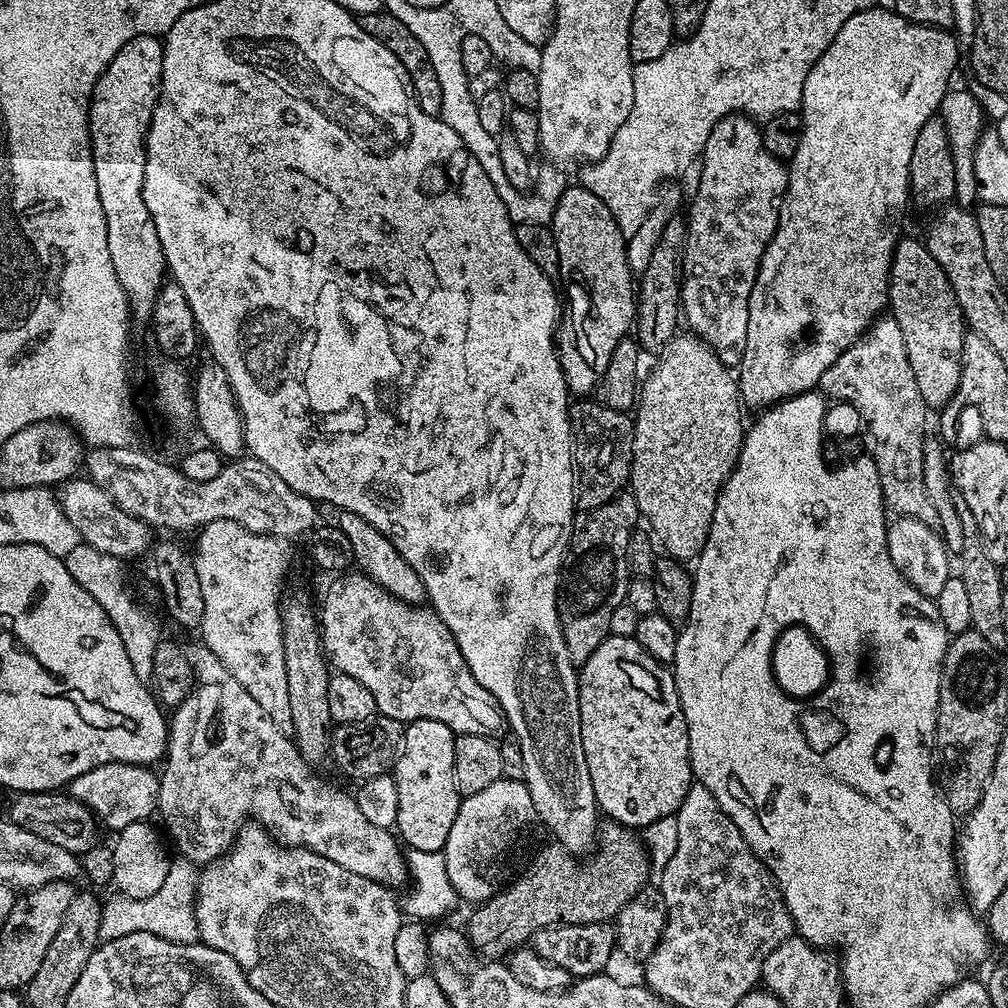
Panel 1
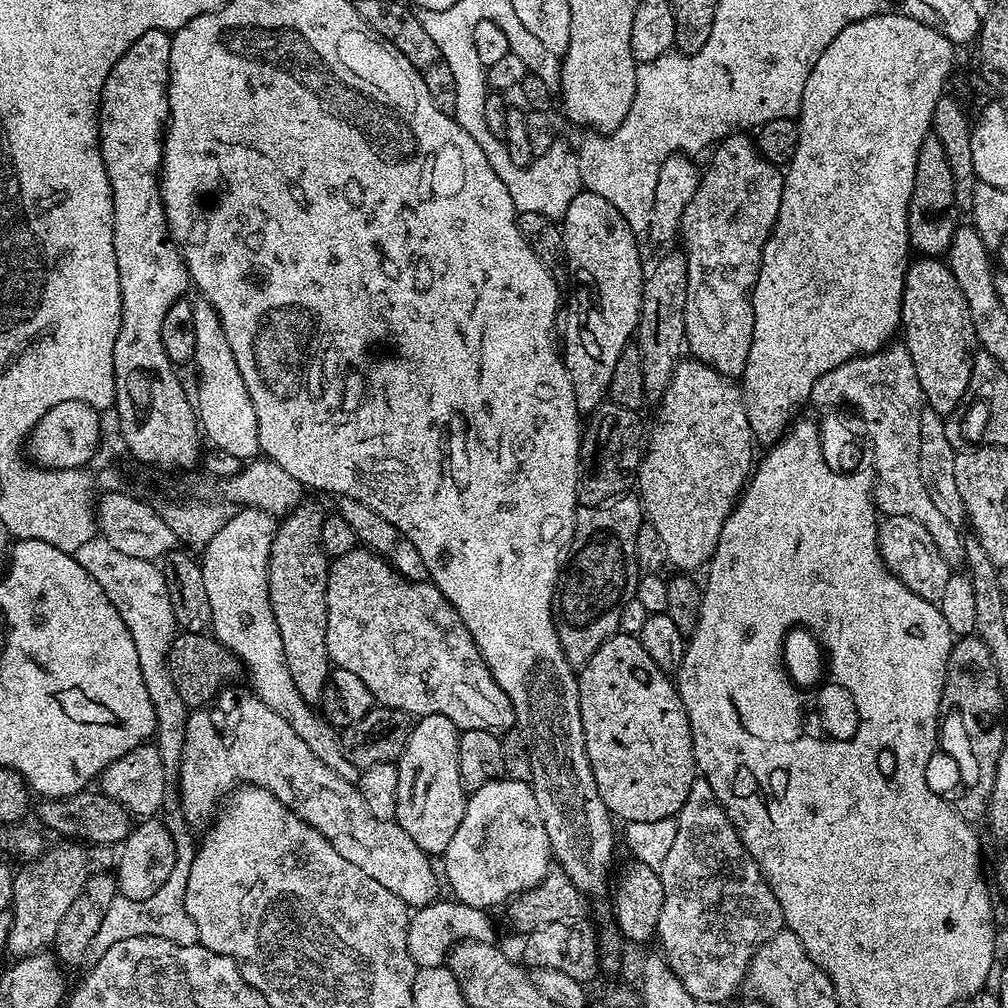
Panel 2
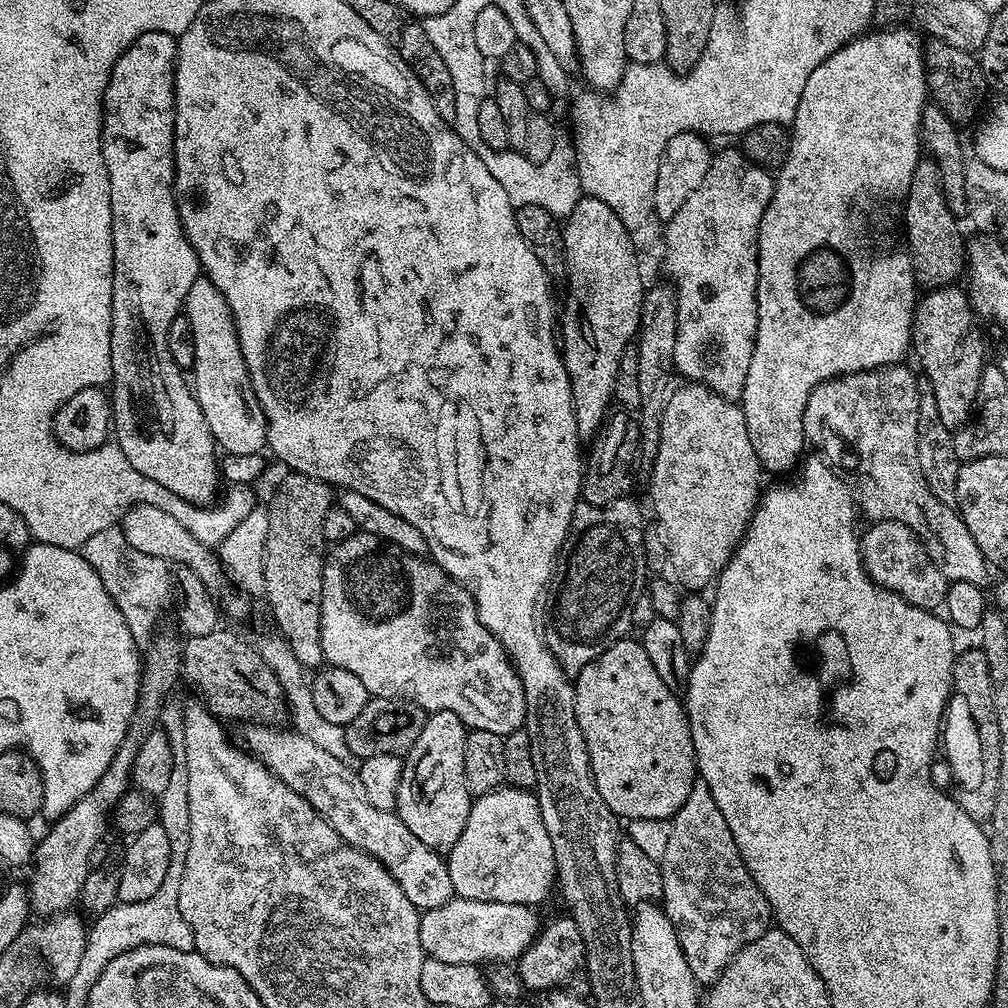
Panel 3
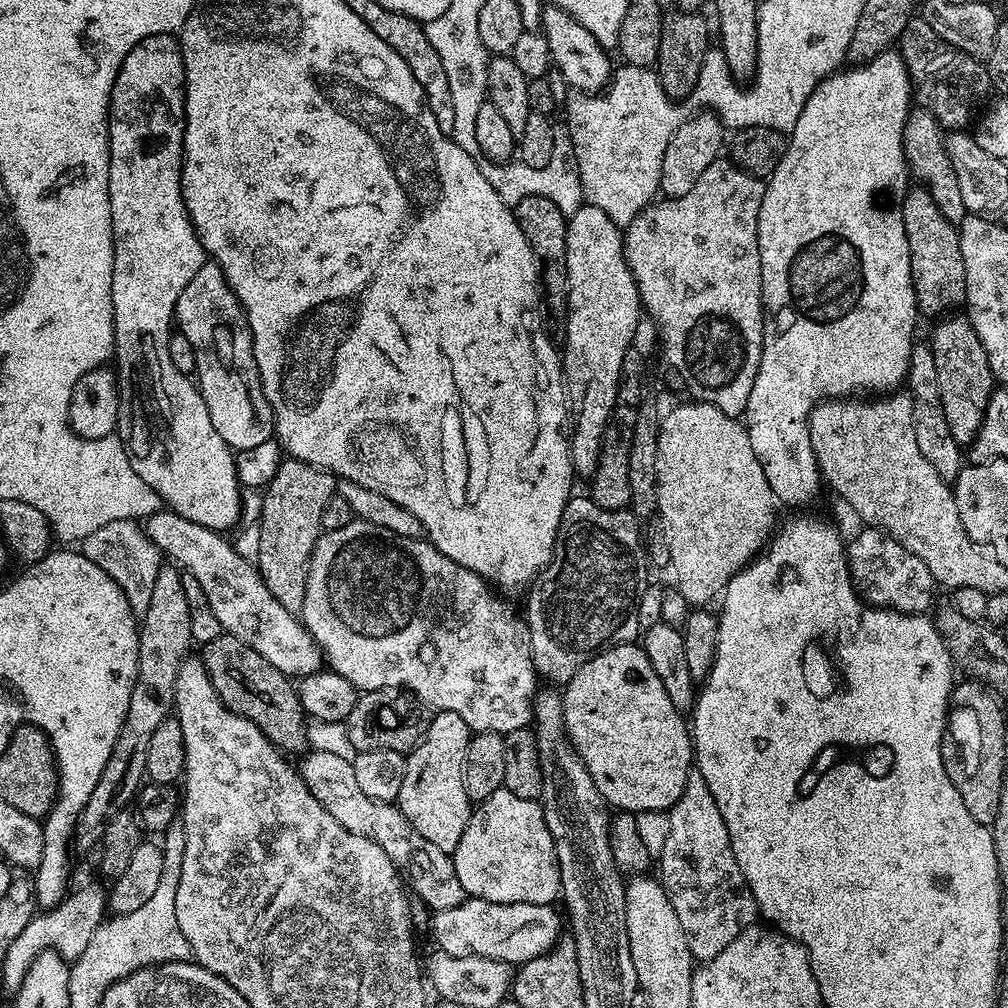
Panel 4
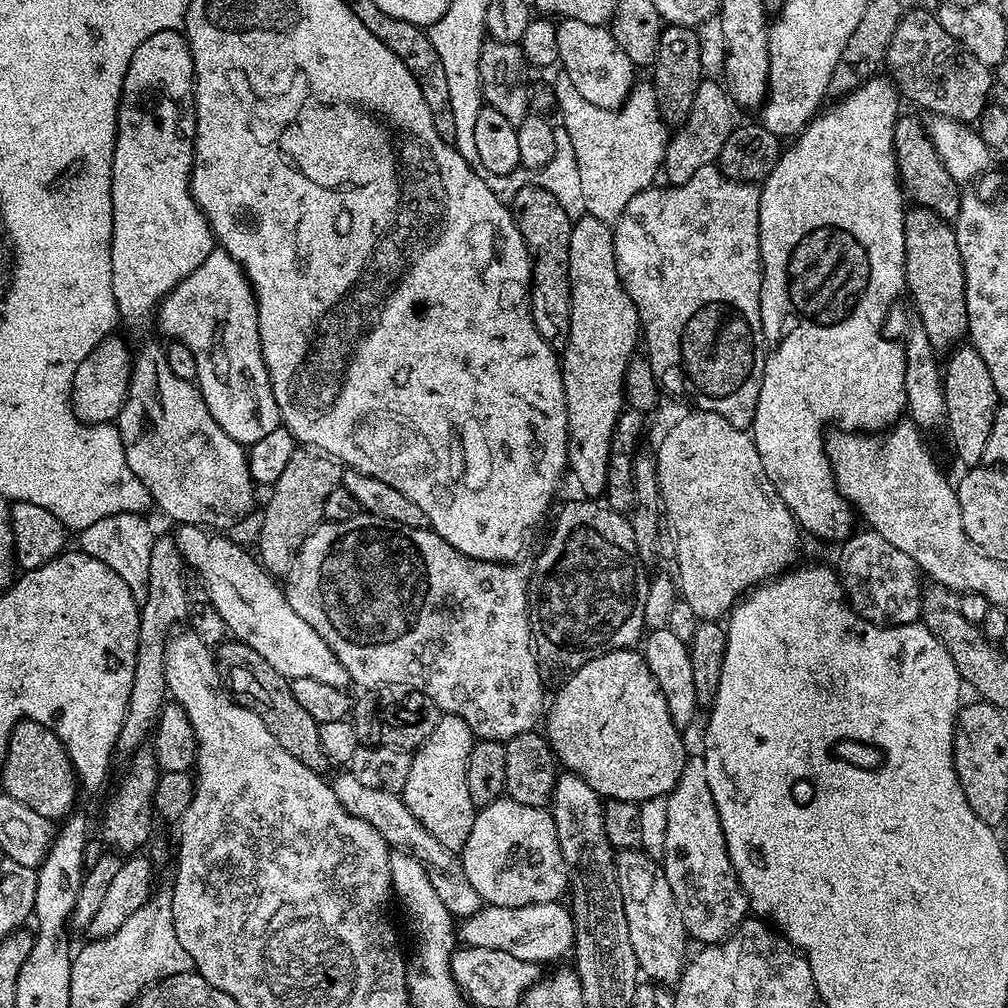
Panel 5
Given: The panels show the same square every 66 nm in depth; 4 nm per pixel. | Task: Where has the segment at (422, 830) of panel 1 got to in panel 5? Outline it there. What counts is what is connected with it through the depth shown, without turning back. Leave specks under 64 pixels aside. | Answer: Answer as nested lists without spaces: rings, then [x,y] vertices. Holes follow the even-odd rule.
[[[441,715],[438,726],[434,726],[434,734],[426,738],[420,747],[412,752],[410,774],[406,778],[406,786],[402,799],[410,814],[422,822],[422,826],[442,846],[459,853],[466,846],[466,838],[470,838],[470,830],[474,830],[474,818],[478,811],[476,803],[470,798],[470,786],[466,786],[466,766],[470,762],[470,750],[474,737],[470,726],[462,718]]]

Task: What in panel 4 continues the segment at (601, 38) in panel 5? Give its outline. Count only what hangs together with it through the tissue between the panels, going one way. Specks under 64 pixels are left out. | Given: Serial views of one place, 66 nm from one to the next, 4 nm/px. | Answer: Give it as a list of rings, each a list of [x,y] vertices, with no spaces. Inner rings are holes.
[[[552,2],[549,3],[549,8],[547,5],[541,11],[540,28],[548,40],[551,63],[555,70],[557,68],[560,71],[560,76],[569,84],[569,89],[589,94],[607,89],[614,75],[614,63],[612,64],[611,58],[608,57],[611,55],[596,41],[594,34],[586,30],[586,26],[579,24],[574,17],[566,14],[566,10]]]

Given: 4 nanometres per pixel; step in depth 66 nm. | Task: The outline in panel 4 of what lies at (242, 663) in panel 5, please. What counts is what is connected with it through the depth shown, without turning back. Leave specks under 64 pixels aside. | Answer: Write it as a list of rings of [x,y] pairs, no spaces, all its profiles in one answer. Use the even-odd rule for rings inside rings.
[[[227,634],[203,645],[202,652],[204,668],[208,672],[210,682],[220,701],[230,711],[254,722],[254,726],[258,726],[258,730],[262,730],[262,734],[266,734],[266,738],[275,744],[281,753],[305,751],[304,707],[297,685],[289,677],[270,666],[270,662],[266,662],[266,658],[258,654],[258,650]]]

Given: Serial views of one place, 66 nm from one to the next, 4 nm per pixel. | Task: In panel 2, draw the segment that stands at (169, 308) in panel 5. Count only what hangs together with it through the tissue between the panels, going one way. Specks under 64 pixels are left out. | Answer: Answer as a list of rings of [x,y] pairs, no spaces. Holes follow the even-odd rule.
[[[203,302],[193,303],[192,309],[196,347],[194,407],[198,423],[211,447],[226,450],[226,454],[234,454],[234,458],[241,462],[251,462],[261,455],[261,451],[258,442],[258,414],[254,414],[250,390],[246,390],[246,382],[242,382],[242,374],[238,374],[238,362],[234,362],[234,350],[230,350],[230,342],[226,342],[218,314]]]

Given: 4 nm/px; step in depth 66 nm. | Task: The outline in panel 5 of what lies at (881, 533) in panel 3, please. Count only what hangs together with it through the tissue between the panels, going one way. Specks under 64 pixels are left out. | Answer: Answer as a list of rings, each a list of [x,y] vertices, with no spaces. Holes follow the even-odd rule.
[[[857,531],[843,541],[838,575],[852,609],[875,624],[915,624],[920,620],[920,584],[922,573],[910,554],[890,546],[882,534]]]

